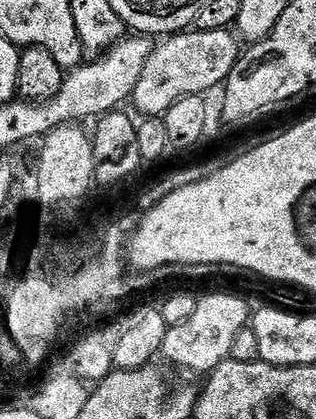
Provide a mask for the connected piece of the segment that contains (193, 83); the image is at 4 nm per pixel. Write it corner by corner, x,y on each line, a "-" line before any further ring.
194,28
166,36
152,46
147,67
135,83
131,105
142,114
142,118
161,117
169,110
171,103
179,103
181,97
209,95
213,88
224,86
230,71
239,56
239,41
229,29
203,31

